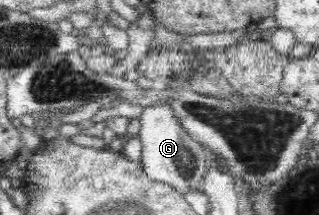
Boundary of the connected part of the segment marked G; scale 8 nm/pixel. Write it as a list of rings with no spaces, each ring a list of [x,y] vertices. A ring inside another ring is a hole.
[[[169,104],[148,106],[142,110],[139,119],[142,124],[138,134],[143,147],[141,163],[150,179],[169,183],[182,195],[188,191],[201,190],[202,180],[210,168],[209,151],[186,132],[171,106]]]

